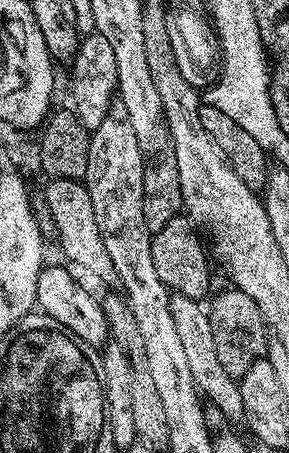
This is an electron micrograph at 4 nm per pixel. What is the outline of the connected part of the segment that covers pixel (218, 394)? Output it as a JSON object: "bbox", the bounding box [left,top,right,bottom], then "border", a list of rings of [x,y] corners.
{"bbox":[170,293,244,420],"border":[[[177,293],[171,294],[170,308],[172,321],[176,321],[176,333],[180,342],[184,344],[184,354],[188,357],[188,369],[192,369],[194,384],[199,392],[214,402],[214,407],[220,414],[227,415],[230,419],[241,420],[244,416],[244,403],[240,397],[238,380],[229,376],[227,370],[220,365],[215,338],[212,335],[213,325],[209,323],[209,310],[199,300]]]}

